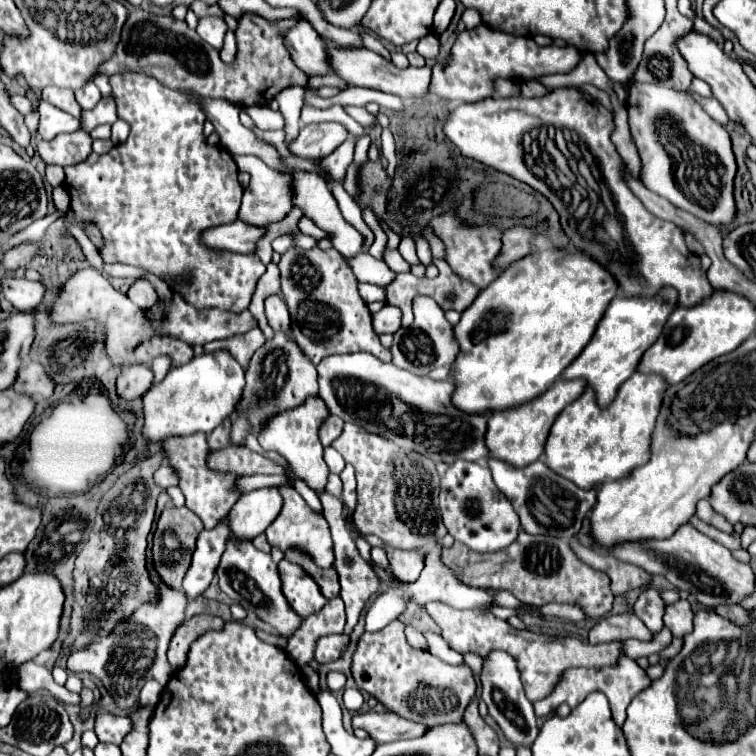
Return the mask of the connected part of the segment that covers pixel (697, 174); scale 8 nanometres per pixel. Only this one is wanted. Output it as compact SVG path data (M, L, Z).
M632 81L628 87L626 109L628 109L630 135L642 161L642 169L640 169L642 183L650 191L668 199L672 205L696 215L698 219L704 219L714 225L730 223L736 215L736 205L732 197L736 161L734 161L728 131L720 123L716 123L688 91L672 91L660 85Z

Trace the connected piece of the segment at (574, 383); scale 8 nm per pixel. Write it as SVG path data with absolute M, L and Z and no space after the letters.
M558 379L546 393L538 395L536 399L524 405L508 407L508 411L496 411L496 415L492 415L488 421L486 447L494 457L508 461L514 467L526 467L528 463L538 461L544 453L544 443L554 419L566 405L578 399L584 393L584 389L584 379Z

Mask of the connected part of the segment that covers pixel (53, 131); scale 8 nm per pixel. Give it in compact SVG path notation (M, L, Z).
M42 101L40 107L40 125L38 125L38 135L42 139L54 139L60 133L72 133L80 129L80 121L56 107L52 107L50 103Z

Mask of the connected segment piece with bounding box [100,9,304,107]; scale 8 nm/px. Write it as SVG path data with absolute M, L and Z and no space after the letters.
M134 9L124 23L122 39L116 47L112 59L108 59L100 73L124 73L138 71L156 77L166 87L176 91L194 93L208 99L224 99L234 105L270 105L270 101L286 87L300 85L304 87L304 73L292 63L282 35L294 25L294 17L282 21L268 21L260 15L246 13L238 21L238 55L232 65L222 63L216 49L204 45L196 31L186 29L184 21L174 19L172 15L154 15L142 9Z

